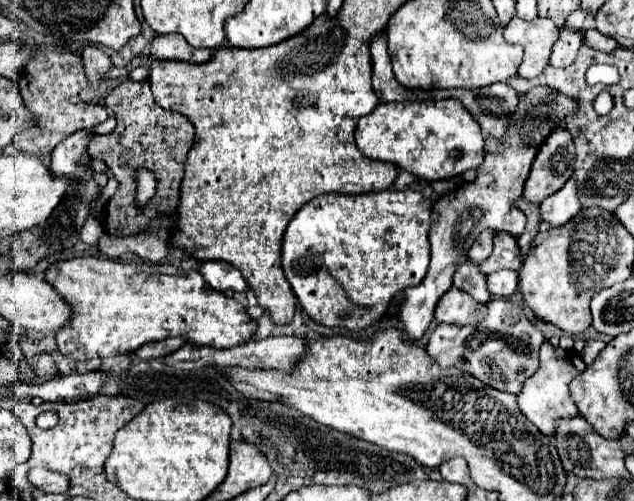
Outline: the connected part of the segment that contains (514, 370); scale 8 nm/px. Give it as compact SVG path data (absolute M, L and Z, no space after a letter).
M492 299L486 303L488 313L480 325L438 325L428 341L428 355L440 365L456 365L494 389L506 393L520 393L526 379L530 379L538 367L538 351L546 341L544 333L536 327L534 319L528 319L522 307L508 307L510 299Z

